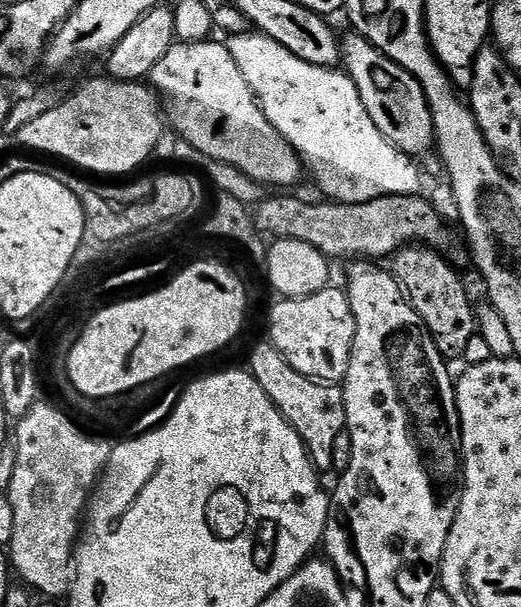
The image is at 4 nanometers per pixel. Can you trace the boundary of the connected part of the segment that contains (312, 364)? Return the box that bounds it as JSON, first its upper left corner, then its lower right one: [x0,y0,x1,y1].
[271,287,355,383]

